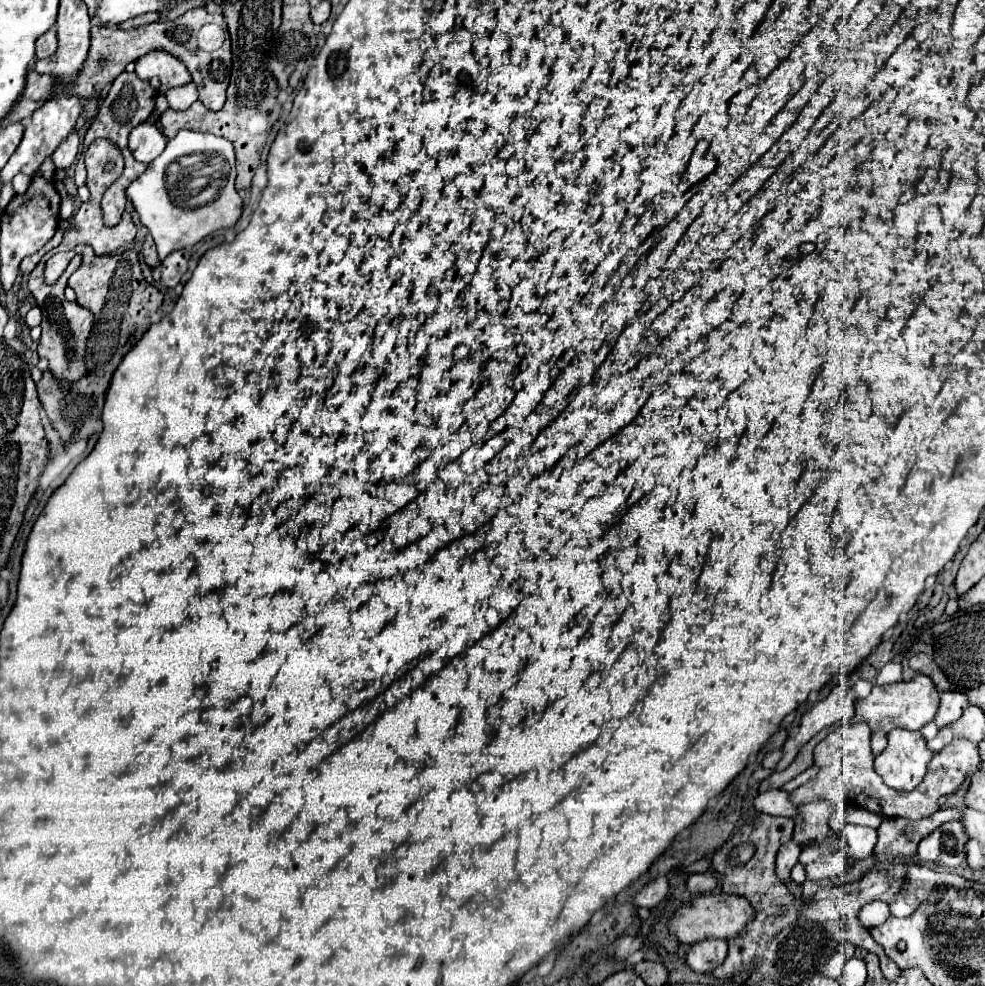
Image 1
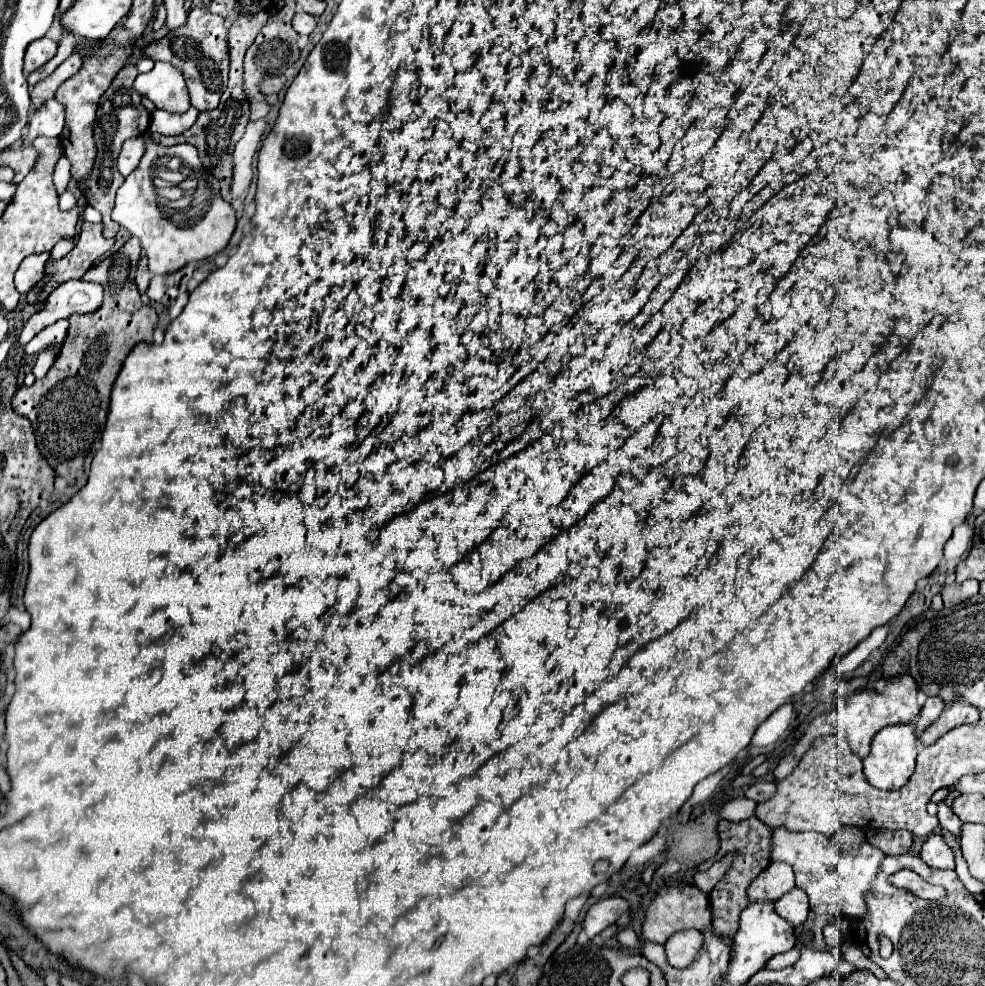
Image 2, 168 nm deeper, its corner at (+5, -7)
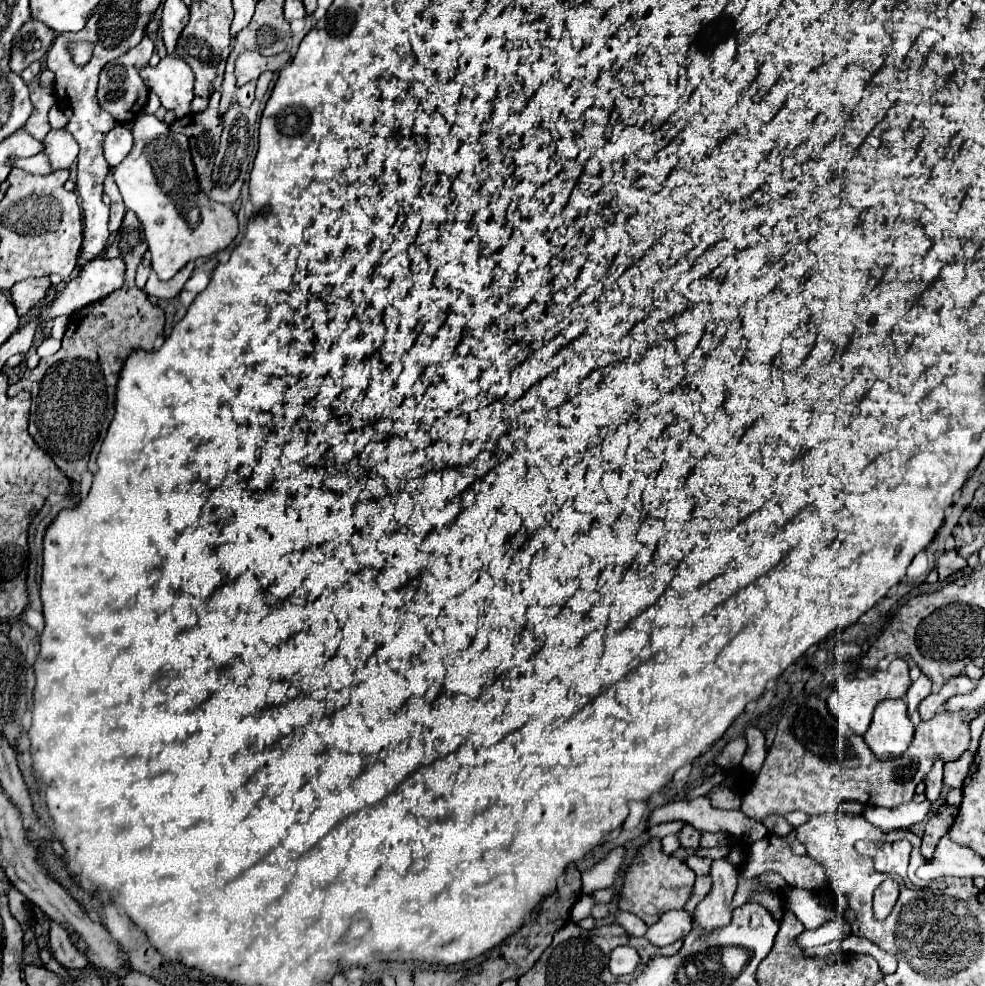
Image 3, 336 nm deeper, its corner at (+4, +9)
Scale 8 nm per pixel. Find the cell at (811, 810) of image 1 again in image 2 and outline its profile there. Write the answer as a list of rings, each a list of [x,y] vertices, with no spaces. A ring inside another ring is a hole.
[[[779,828],[771,838],[771,862],[787,862],[793,866],[795,888],[801,888],[809,896],[811,912],[817,914],[825,914],[825,906],[835,906],[850,918],[865,915],[863,892],[873,882],[883,856],[869,842],[861,842],[859,852],[849,856],[839,844],[833,844],[833,840],[817,832],[785,832]]]

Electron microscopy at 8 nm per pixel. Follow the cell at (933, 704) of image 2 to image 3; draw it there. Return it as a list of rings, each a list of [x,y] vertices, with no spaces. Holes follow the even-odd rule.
[[[922,674],[916,682],[912,682],[910,690],[906,692],[906,704],[908,704],[910,716],[914,716],[914,714],[918,712],[918,704],[920,704],[926,696],[930,696],[930,692],[932,692],[932,680],[930,680],[928,676]]]

